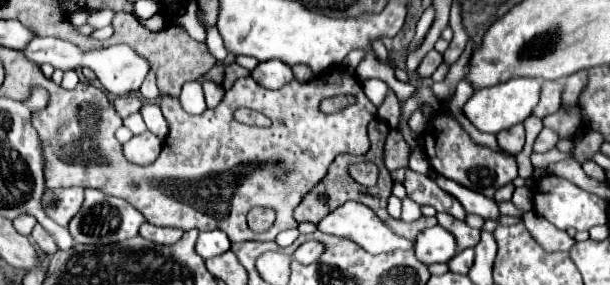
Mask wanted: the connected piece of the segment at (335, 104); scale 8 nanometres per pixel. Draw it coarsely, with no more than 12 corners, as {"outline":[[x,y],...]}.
{"outline":[[336,96],[324,99],[320,110],[334,113],[356,102],[353,96]]}

